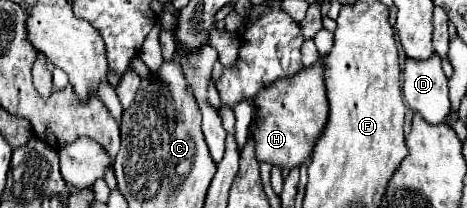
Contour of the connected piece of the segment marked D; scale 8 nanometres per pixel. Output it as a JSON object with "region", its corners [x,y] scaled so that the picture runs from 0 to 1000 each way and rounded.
{"region":[[[936,260],[914,298],[867,298],[863,462],[876,519],[919,596],[953,596],[961,548],[957,375]]]}

